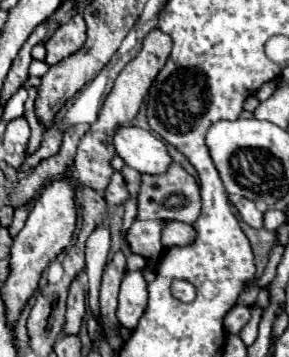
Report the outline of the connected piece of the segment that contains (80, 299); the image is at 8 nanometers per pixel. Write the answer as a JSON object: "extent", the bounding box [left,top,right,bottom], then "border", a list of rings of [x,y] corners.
{"extent":[65,276,87,334],"border":[[[79,276],[71,282],[69,286],[69,298],[67,298],[67,322],[65,322],[65,332],[73,332],[77,334],[79,332],[79,326],[81,326],[81,320],[83,320],[83,314],[85,314],[85,296],[87,292],[81,288],[81,282],[79,282]]]}

